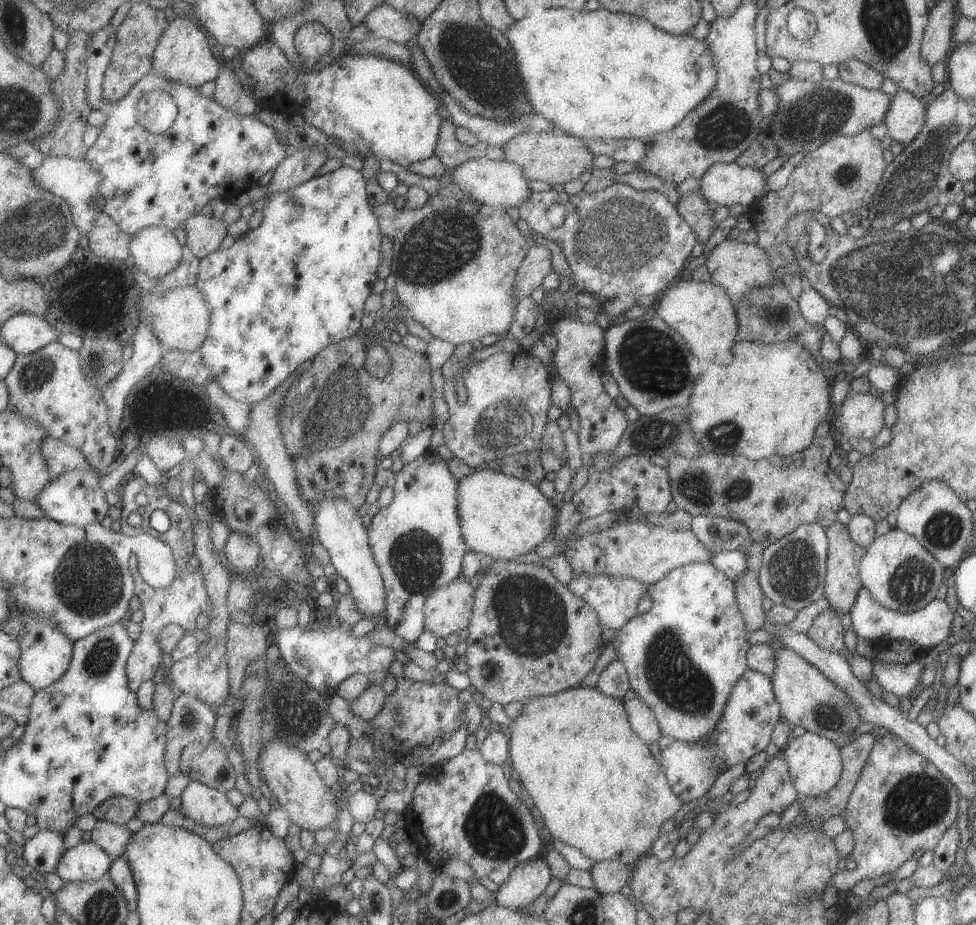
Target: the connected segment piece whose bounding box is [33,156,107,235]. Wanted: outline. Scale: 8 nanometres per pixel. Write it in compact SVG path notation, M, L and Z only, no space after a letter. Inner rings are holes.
M48 156L39 168L33 169L33 174L35 174L35 182L41 184L41 188L65 198L71 204L75 225L86 235L90 235L97 224L99 214L105 213L105 204L107 204L107 198L101 196L105 178L97 168L93 168L93 162L89 162L86 158Z

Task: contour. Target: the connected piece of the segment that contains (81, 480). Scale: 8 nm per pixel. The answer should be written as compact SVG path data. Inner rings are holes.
M73 470L63 476L57 476L45 486L37 503L45 513L45 517L65 525L85 527L89 524L100 523L111 510L107 493L101 488L101 474L95 470Z

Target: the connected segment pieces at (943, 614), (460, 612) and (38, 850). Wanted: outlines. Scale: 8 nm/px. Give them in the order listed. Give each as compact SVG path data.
M861 586L861 590L855 596L855 602L853 602L851 610L849 610L848 619L851 620L852 630L857 635L857 638L868 641L875 636L879 636L881 640L889 643L907 640L907 642L915 646L917 651L922 653L931 650L950 635L951 622L956 613L951 612L949 607L945 600L934 599L915 613L896 613L893 610L884 608L881 604L877 604L871 594Z
M463 578L437 588L425 600L424 630L445 639L467 627L473 609L473 588Z
M41 829L26 842L24 860L41 874L57 873L59 862L67 852L64 835L49 829Z

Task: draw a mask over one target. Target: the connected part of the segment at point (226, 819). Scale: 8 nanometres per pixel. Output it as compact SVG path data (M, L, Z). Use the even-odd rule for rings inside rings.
M194 781L183 790L181 812L203 826L226 826L240 816L225 791Z

